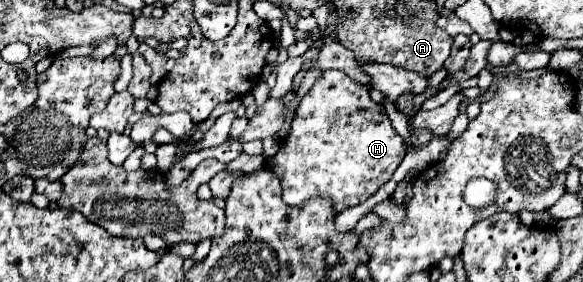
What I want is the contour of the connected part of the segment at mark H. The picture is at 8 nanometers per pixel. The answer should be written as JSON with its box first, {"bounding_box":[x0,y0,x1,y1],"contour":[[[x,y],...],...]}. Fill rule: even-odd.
{"bounding_box":[266,71,404,211],"contour":[[[324,71],[324,77],[314,83],[314,87],[304,95],[296,107],[292,121],[308,121],[308,125],[292,125],[292,135],[280,145],[278,153],[266,159],[266,167],[282,181],[284,201],[288,205],[302,205],[302,201],[320,195],[332,197],[336,211],[344,211],[366,201],[374,195],[384,183],[388,183],[404,157],[404,141],[394,131],[384,107],[372,101],[366,85],[356,83],[342,71]]]}

